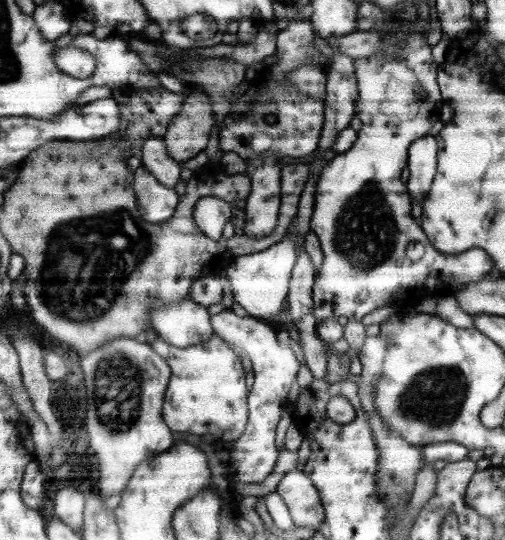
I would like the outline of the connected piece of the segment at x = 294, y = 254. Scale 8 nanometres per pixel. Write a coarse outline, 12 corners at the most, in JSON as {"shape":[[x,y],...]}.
{"shape":[[319,173],[293,227],[264,253],[236,256],[228,279],[248,316],[272,323],[288,297],[298,246],[311,231]]}

